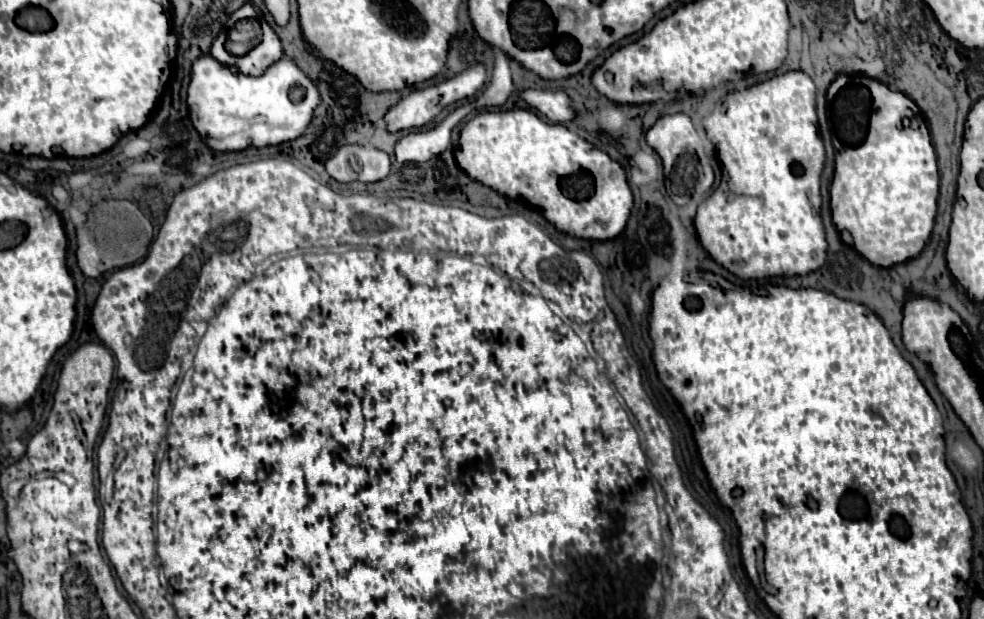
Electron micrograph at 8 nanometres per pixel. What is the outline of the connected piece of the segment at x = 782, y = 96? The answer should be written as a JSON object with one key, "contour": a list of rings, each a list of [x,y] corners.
{"contour":[[[786,72],[780,76],[774,76],[770,80],[764,80],[760,84],[754,84],[752,88],[732,92],[728,94],[720,106],[716,104],[714,112],[704,120],[704,128],[708,134],[708,140],[716,146],[718,158],[722,162],[722,182],[720,186],[708,196],[706,202],[698,206],[698,214],[694,218],[694,226],[698,232],[698,240],[704,246],[704,250],[712,256],[714,262],[722,264],[726,270],[730,270],[734,276],[742,280],[752,280],[752,278],[766,278],[766,276],[804,276],[814,270],[818,270],[827,258],[827,242],[825,237],[822,218],[820,218],[820,174],[824,168],[824,144],[818,134],[818,118],[816,118],[816,86],[812,78],[804,72]]]}

